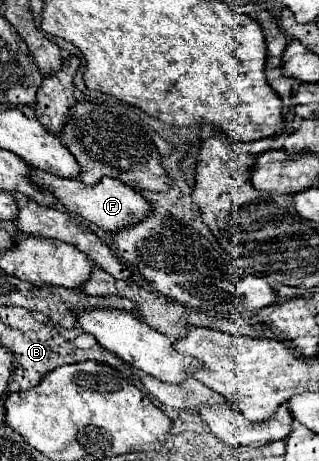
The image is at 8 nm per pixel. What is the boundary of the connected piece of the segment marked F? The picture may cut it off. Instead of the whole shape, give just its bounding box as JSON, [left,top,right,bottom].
[30,169,150,233]

